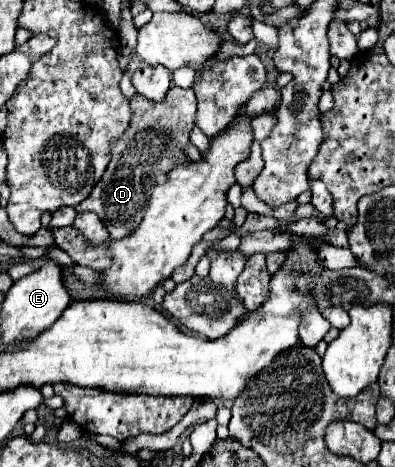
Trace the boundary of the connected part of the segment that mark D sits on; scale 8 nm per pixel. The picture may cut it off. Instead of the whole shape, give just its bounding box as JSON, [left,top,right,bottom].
[77,86,197,238]

